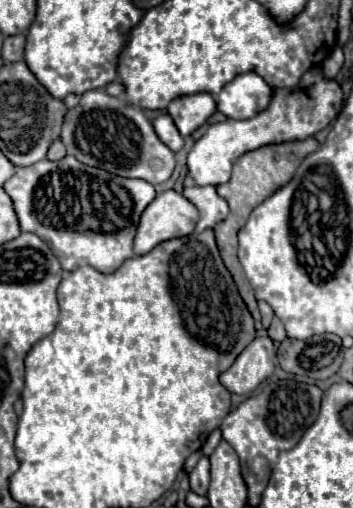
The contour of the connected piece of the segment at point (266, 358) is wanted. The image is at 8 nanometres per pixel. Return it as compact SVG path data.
M268 336L256 337L239 353L235 363L219 375L223 387L231 393L247 395L261 381L273 375L277 350Z

